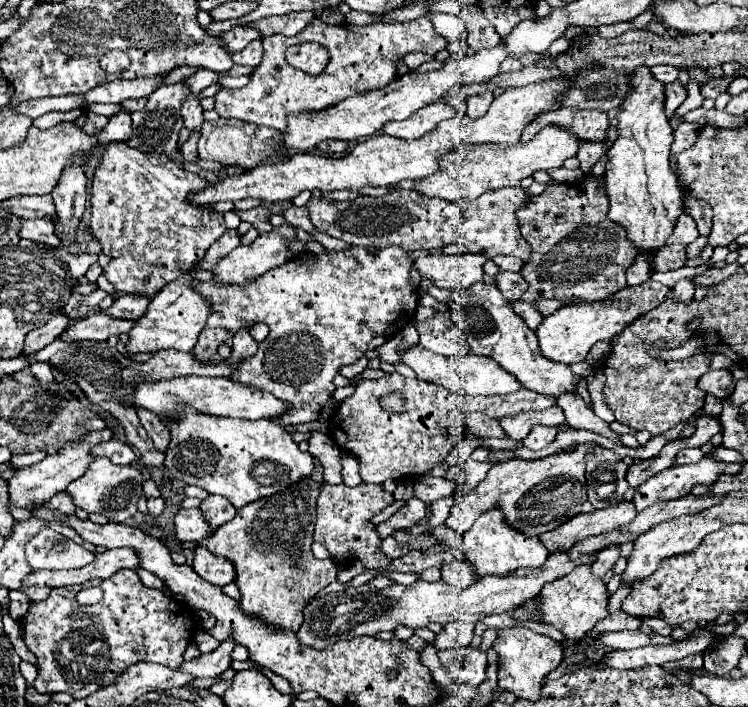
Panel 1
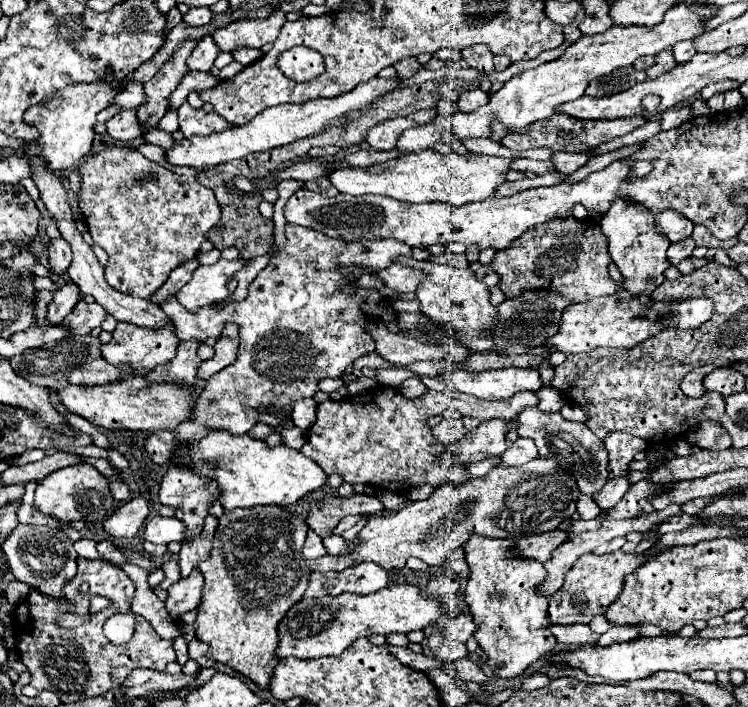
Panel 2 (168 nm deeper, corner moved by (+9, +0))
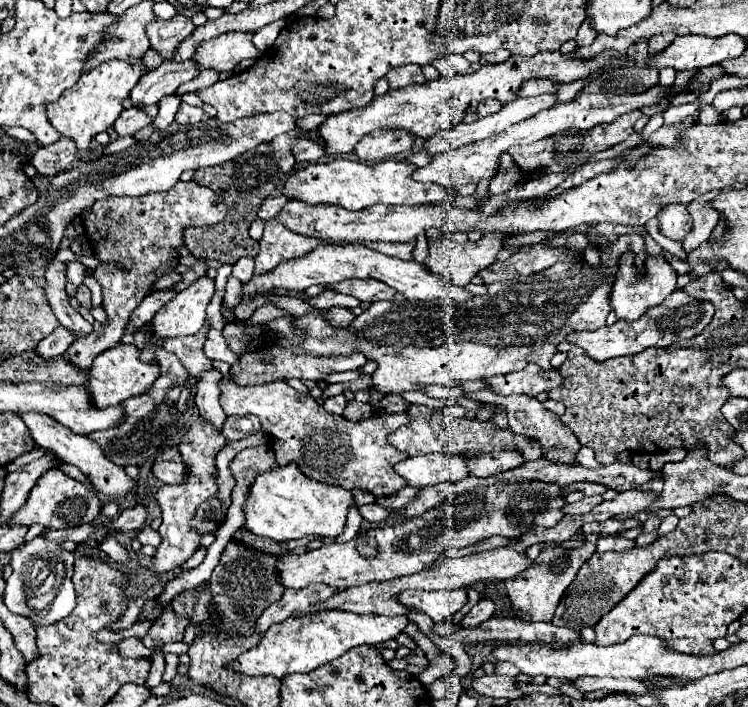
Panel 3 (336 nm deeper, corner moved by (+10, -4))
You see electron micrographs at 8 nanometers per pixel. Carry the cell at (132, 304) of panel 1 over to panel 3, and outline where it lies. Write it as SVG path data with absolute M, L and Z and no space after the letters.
M58 326L52 334L48 334L42 342L38 342L36 350L40 352L40 356L46 356L46 358L54 358L54 356L60 356L66 352L66 348L76 342L76 334L64 326Z

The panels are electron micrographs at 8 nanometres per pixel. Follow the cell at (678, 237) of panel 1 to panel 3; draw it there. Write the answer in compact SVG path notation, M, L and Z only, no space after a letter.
M670 204L668 208L662 208L658 214L658 222L660 232L676 242L682 242L692 230L692 218L686 208L680 208L680 204Z

